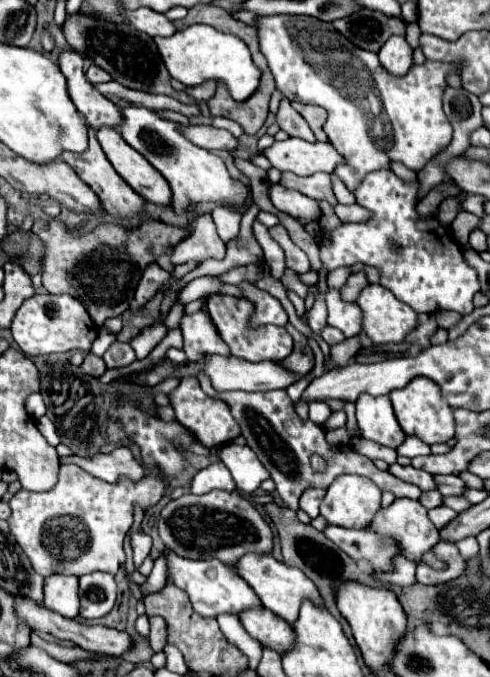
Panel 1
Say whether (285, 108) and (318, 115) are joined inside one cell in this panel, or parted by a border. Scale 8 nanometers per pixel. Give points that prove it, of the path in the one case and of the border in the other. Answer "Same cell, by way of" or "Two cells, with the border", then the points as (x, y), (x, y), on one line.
Two cells, with the border (291, 102), (291, 105), (303, 116), (303, 119), (307, 120), (309, 127), (313, 130), (313, 133), (317, 138), (317, 141)

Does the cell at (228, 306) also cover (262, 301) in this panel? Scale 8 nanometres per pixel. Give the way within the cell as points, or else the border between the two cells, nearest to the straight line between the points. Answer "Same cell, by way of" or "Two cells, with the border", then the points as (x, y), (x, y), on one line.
Two cells, with the border (241, 297), (248, 299), (253, 304), (253, 314), (250, 318), (250, 326), (253, 329), (258, 329), (259, 327), (267, 325), (285, 326)

